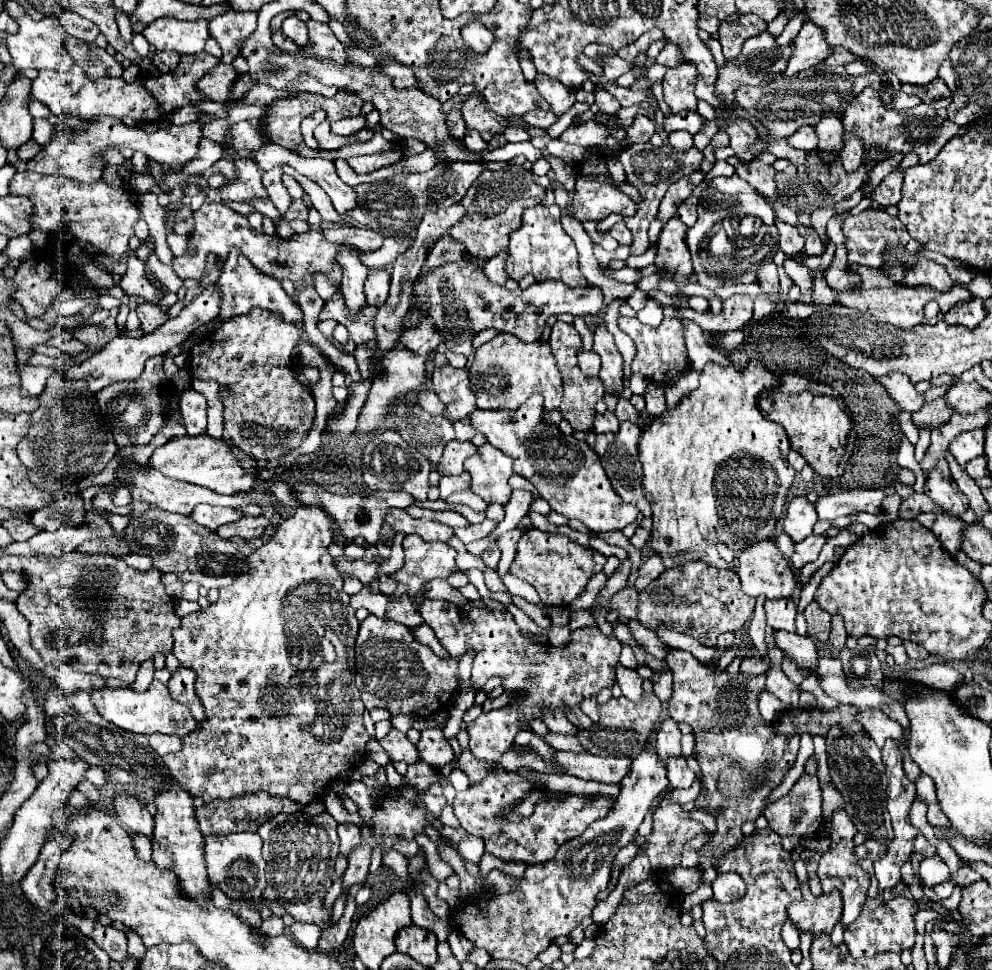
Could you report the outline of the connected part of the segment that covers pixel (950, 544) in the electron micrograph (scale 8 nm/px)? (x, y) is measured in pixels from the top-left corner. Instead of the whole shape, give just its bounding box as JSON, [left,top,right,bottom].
[917,513,967,555]

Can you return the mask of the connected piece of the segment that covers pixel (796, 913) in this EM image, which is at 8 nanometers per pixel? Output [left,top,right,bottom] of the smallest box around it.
[787,891,843,935]

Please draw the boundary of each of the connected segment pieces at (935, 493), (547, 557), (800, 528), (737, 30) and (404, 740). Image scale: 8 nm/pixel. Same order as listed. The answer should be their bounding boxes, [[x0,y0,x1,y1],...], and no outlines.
[[925,459,967,515],[509,529,607,609],[783,497,817,541],[718,15,767,59],[379,727,419,763]]

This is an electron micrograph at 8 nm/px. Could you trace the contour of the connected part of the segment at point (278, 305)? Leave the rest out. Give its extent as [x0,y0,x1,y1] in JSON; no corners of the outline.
[217,251,303,325]

